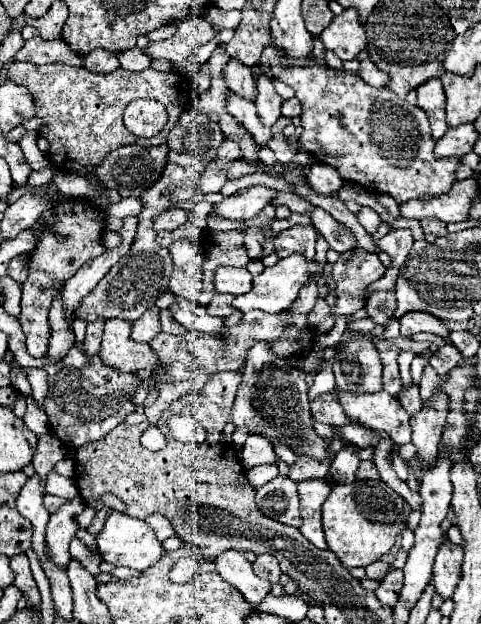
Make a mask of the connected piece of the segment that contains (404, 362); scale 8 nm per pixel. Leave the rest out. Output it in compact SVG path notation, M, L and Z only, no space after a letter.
M401 351L398 357L399 371L404 389L408 389L412 383L410 365L414 356L415 354L410 351Z

